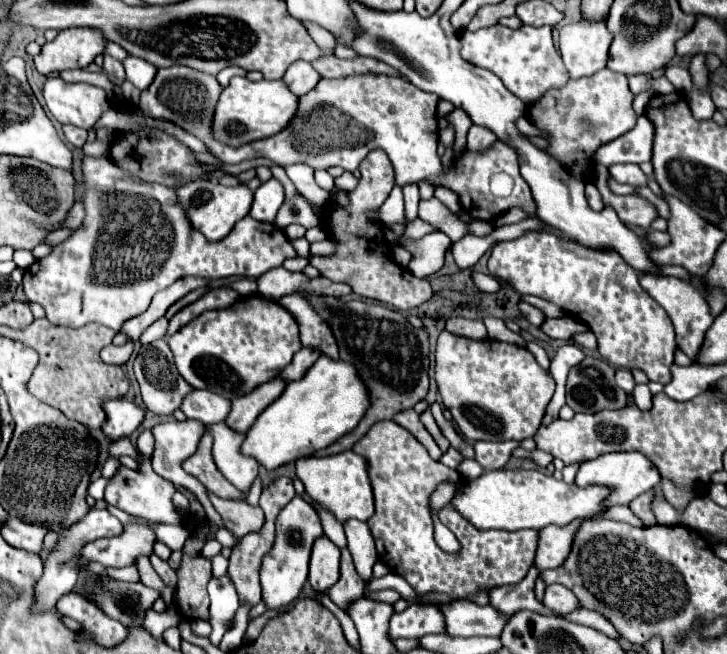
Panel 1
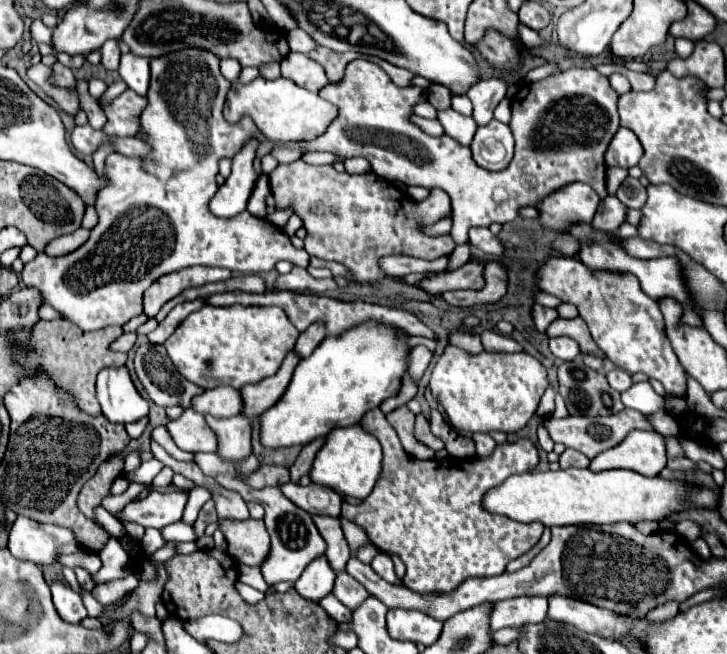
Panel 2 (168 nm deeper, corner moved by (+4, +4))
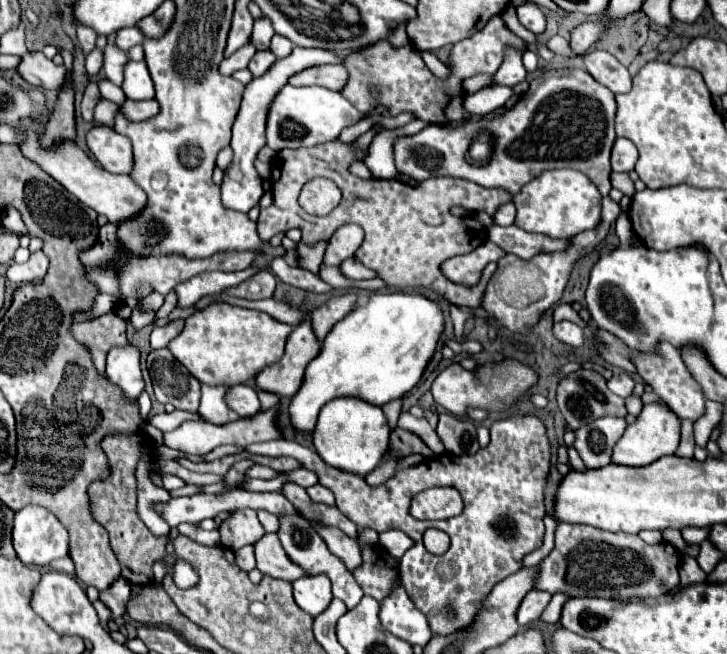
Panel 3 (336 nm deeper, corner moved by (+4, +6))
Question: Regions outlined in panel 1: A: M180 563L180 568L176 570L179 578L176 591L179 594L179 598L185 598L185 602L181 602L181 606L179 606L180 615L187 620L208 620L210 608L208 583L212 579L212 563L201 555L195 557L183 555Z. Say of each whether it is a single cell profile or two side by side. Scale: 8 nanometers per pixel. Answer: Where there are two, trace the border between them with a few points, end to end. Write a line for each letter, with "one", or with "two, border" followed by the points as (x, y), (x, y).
A: one

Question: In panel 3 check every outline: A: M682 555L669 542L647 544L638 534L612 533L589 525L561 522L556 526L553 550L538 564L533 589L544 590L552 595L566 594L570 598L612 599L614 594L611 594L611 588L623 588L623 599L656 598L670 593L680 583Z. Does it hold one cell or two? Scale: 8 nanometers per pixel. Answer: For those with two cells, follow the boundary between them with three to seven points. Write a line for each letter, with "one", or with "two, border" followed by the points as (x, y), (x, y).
A: one

